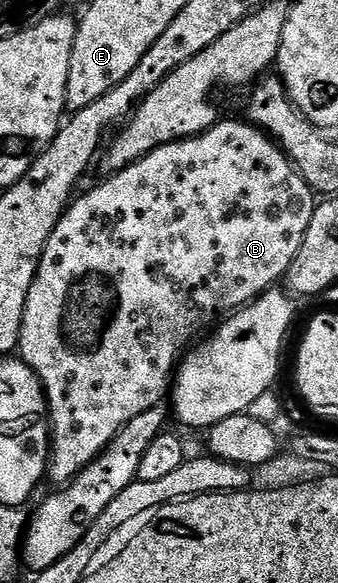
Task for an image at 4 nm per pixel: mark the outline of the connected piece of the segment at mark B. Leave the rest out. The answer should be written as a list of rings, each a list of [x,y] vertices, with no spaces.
[[[226,119],[205,133],[153,149],[136,163],[129,164],[124,171],[108,174],[104,183],[97,184],[83,196],[80,194],[72,202],[45,245],[33,289],[29,289],[29,301],[25,301],[25,317],[17,351],[23,362],[31,366],[33,373],[37,373],[47,395],[51,428],[47,475],[53,482],[59,483],[55,485],[66,485],[77,478],[98,455],[102,455],[104,449],[115,440],[119,430],[129,425],[133,417],[160,406],[164,402],[163,398],[166,395],[168,398],[172,390],[173,376],[188,348],[200,337],[206,336],[224,317],[272,290],[278,284],[275,282],[278,279],[280,282],[286,276],[305,241],[306,230],[309,229],[317,206],[316,192],[303,180],[299,170],[291,164],[290,157],[267,132],[260,131],[246,121],[238,123],[235,119]]]

